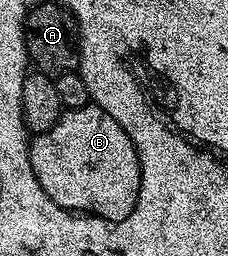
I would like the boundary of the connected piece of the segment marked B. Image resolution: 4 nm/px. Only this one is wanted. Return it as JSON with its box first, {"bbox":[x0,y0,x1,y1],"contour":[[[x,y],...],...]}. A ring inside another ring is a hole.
{"bbox":[29,104,141,222],"contour":[[[88,104],[66,109],[50,130],[36,135],[30,141],[29,155],[35,180],[39,180],[39,188],[43,188],[43,192],[47,192],[47,196],[51,196],[51,200],[55,200],[55,204],[65,210],[108,222],[118,222],[131,216],[137,203],[137,189],[141,186],[141,165],[137,162],[137,149],[133,147],[130,131],[122,128],[116,118],[103,108]]]}

